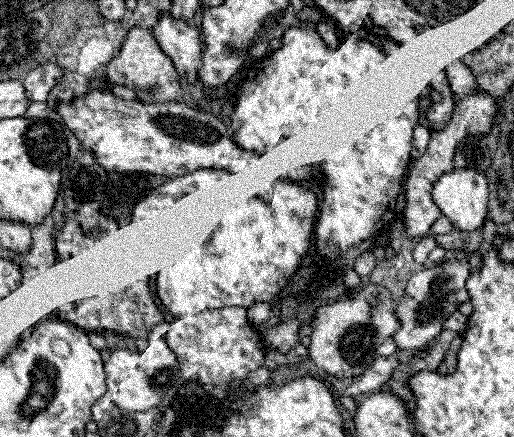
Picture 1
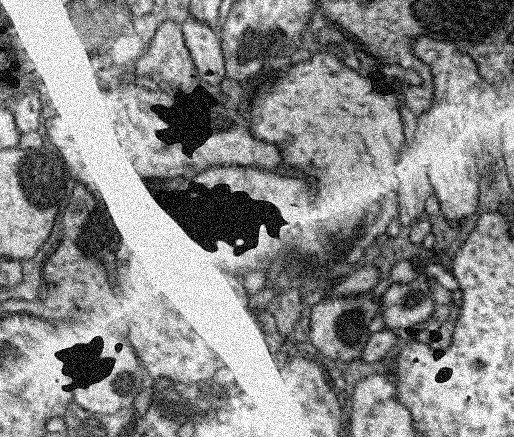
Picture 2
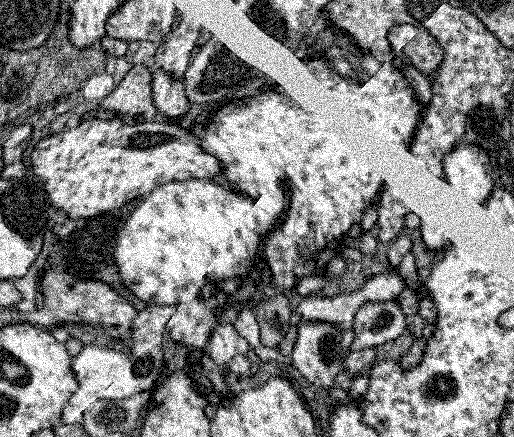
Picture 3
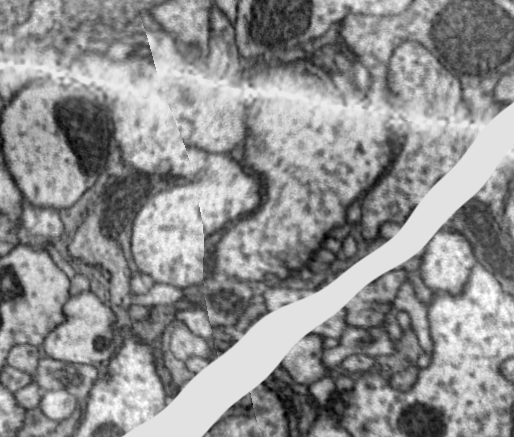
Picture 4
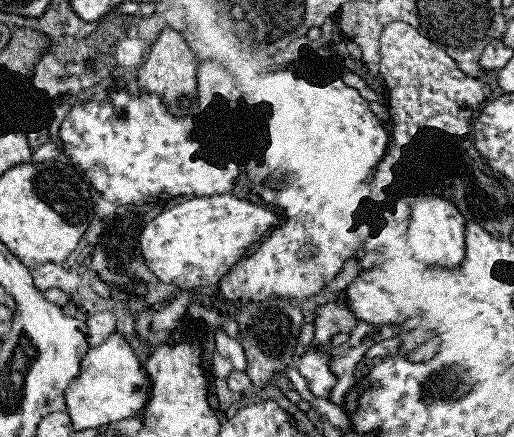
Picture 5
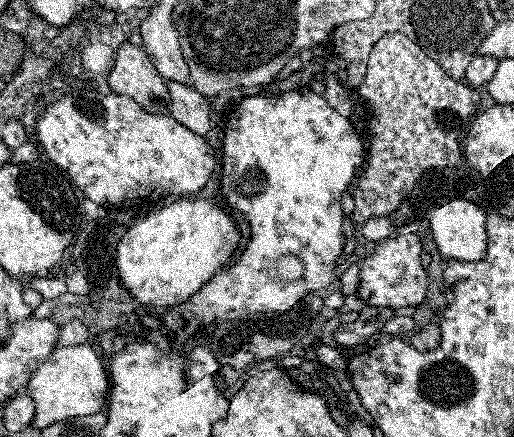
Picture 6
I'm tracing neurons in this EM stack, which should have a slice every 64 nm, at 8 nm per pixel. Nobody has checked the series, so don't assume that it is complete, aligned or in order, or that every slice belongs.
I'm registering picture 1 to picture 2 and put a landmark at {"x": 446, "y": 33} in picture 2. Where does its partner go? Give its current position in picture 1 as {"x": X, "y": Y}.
{"x": 434, "y": 14}

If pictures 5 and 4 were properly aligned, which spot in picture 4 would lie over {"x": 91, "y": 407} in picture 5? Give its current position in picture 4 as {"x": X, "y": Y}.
{"x": 57, "y": 344}

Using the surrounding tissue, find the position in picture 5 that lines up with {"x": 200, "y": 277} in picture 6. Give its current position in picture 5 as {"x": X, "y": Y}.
{"x": 225, "y": 256}

